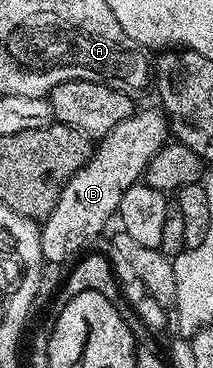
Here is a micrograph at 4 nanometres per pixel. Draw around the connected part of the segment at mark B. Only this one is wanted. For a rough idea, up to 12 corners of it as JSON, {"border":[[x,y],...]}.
{"border":[[136,110],[98,140],[42,220],[48,264],[78,256],[169,139]]}

